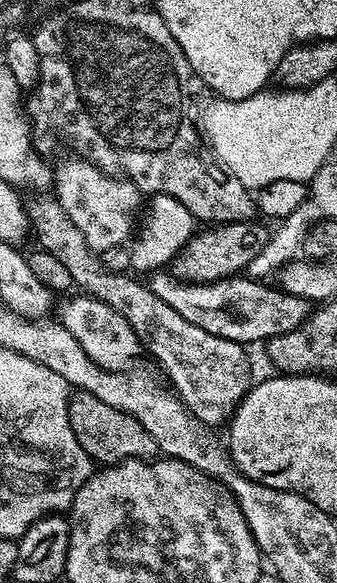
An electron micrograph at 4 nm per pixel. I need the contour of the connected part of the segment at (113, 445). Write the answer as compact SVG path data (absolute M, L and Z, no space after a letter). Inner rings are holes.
M77 391L69 399L68 413L71 429L74 430L79 445L95 463L107 466L128 459L149 460L159 453L157 444L137 419L107 405L89 392Z

